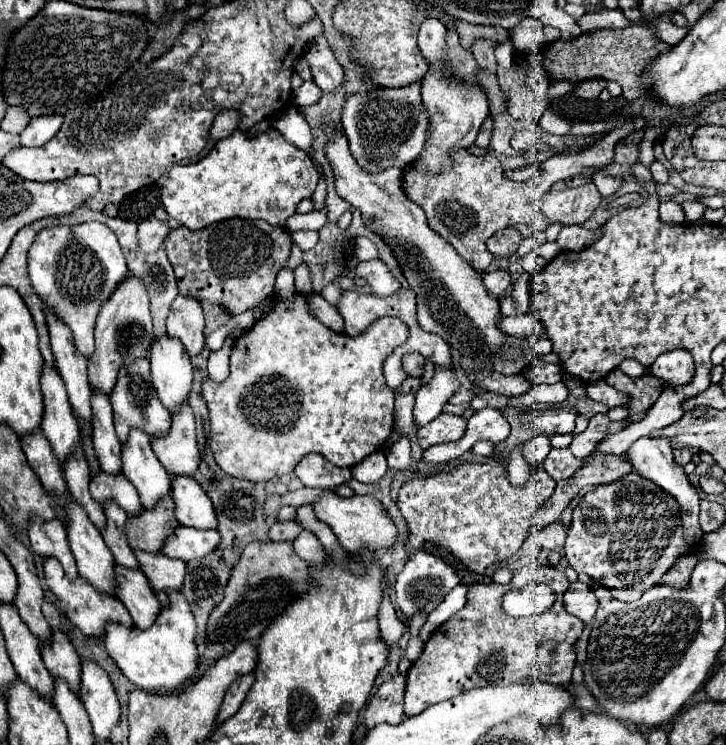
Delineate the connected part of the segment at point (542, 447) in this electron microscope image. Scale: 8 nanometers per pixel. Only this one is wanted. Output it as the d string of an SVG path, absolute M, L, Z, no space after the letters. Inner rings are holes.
M536 435L536 437L532 437L522 447L522 457L526 459L528 467L534 469L534 467L538 467L546 459L548 451L550 451L550 439L548 439L548 435Z

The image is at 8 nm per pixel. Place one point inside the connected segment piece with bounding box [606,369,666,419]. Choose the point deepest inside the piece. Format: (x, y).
(642, 392)

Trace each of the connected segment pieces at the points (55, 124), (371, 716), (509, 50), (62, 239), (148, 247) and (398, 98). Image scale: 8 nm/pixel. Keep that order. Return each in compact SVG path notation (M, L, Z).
M60 115L32 119L24 127L24 131L20 133L20 145L24 145L24 147L44 145L44 143L48 143L60 131L60 125L62 125L62 117Z
M396 673L388 677L370 699L364 715L364 725L372 729L374 725L380 725L380 723L398 725L402 719L406 719L404 691L406 691L406 675Z
M508 39L508 43L502 43L502 45L498 45L496 47L496 61L498 61L498 65L502 65L502 69L510 69L514 63L514 59L512 59L512 55L514 55L514 45L512 45L512 39Z
M98 221L76 227L48 227L36 235L30 247L28 273L44 305L70 327L78 351L84 357L92 357L98 309L110 299L110 293L118 289L118 281L128 277L128 265L116 235Z
M146 219L138 225L138 249L142 253L156 253L166 235L170 231L170 225L168 223L160 223L156 219Z
M416 83L400 89L384 89L372 93L360 93L346 97L344 105L344 133L350 145L352 157L360 169L368 173L382 173L382 169L404 169L424 147L428 117L422 109L420 87Z

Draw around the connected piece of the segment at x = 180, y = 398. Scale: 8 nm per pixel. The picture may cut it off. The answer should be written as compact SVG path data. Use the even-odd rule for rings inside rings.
M160 337L152 341L150 349L150 365L154 387L162 405L174 415L180 411L184 403L188 403L188 395L192 391L192 365L186 349L178 339Z

